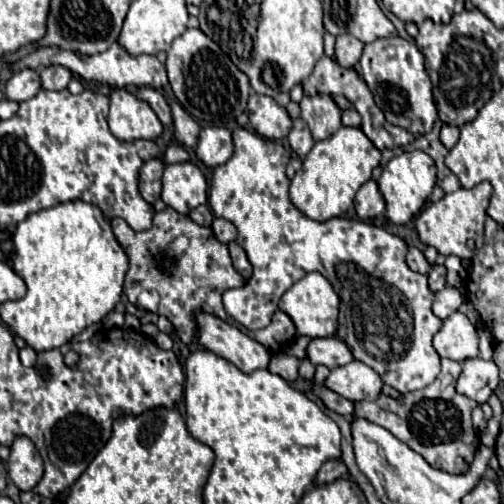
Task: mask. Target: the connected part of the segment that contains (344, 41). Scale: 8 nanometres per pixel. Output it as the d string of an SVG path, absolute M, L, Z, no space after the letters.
M338 37L334 59L342 67L354 67L362 55L362 47L364 47L364 43L360 43L356 37Z

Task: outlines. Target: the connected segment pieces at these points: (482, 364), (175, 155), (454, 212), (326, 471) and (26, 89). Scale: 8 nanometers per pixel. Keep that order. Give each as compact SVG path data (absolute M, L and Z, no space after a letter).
M476 357L462 361L462 373L456 379L456 391L478 403L486 403L498 383L500 377L494 361L484 361Z
M170 145L164 153L164 161L166 163L182 163L182 161L188 161L188 153L180 147L180 145Z
M484 181L472 189L458 189L456 193L450 193L440 201L430 203L416 217L416 229L420 241L434 247L440 255L458 255L460 259L472 259L476 251L484 245L484 221L490 197L492 197L492 185Z
M330 459L326 461L320 471L318 471L318 477L316 477L316 483L318 485L324 485L324 483L332 483L336 481L338 477L348 477L348 469L344 465L344 461L336 461L336 459Z
M22 69L6 83L6 97L12 101L28 101L40 91L40 75L34 69Z

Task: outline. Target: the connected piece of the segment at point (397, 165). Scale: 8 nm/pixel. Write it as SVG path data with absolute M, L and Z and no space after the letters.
M416 149L396 155L394 159L390 159L390 163L384 167L378 179L380 193L386 201L386 217L396 225L406 225L426 205L434 185L436 185L436 165L432 163L430 155L424 155L424 151Z

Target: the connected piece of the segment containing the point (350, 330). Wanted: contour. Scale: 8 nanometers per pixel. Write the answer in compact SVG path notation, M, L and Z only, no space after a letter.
M240 127L234 129L234 155L224 165L218 165L212 173L208 199L210 207L216 217L228 219L236 225L236 241L252 263L252 277L246 281L246 285L240 291L232 289L236 291L232 297L226 297L230 291L222 295L226 313L246 329L264 329L278 309L282 293L286 293L306 273L318 271L332 283L336 295L340 297L336 337L348 345L354 359L372 367L386 385L392 385L400 393L424 389L440 373L440 355L432 347L432 337L442 327L442 319L432 313L434 293L428 287L428 277L414 273L406 265L408 245L398 235L362 221L332 217L320 223L300 213L288 197L288 177L284 173L288 159L290 151L286 151L282 143L270 141L268 145L264 137L258 137L256 133Z

